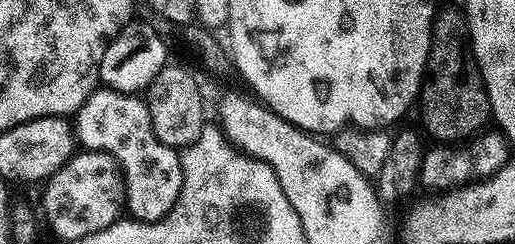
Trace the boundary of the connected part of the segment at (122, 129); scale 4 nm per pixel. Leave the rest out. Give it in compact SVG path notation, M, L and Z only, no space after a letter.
M94 88L71 124L82 150L103 151L117 160L125 179L124 208L132 220L158 221L173 210L182 187L181 158L178 150L159 143L151 127L151 115L140 96Z

